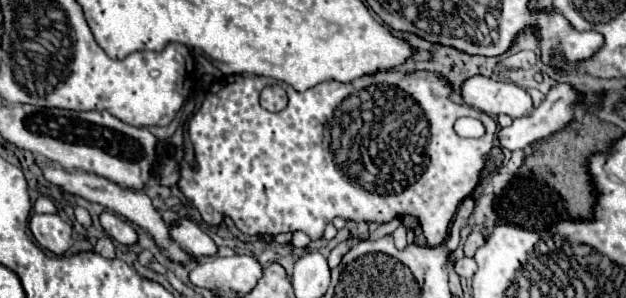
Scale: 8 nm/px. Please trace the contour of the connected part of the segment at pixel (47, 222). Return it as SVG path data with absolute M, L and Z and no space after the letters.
M32 214L29 229L36 243L54 254L64 254L72 246L72 226L60 214Z

